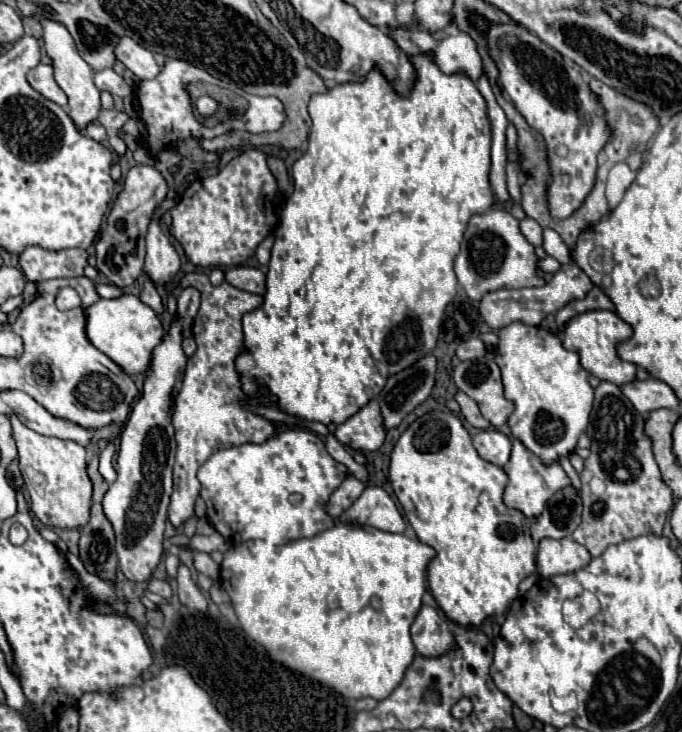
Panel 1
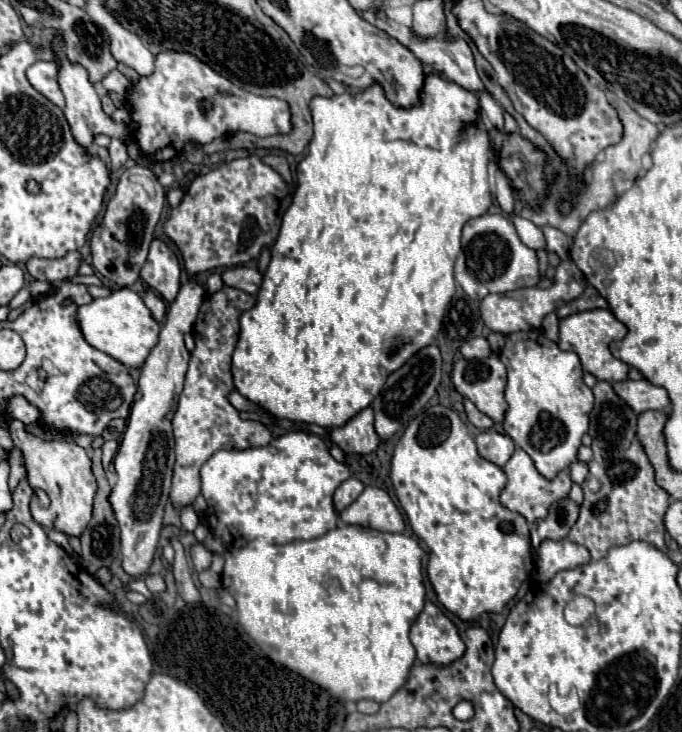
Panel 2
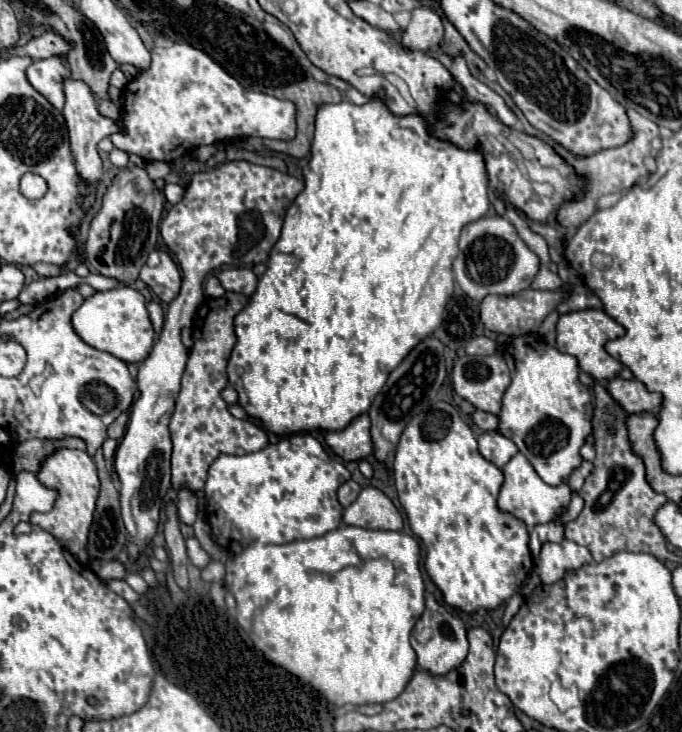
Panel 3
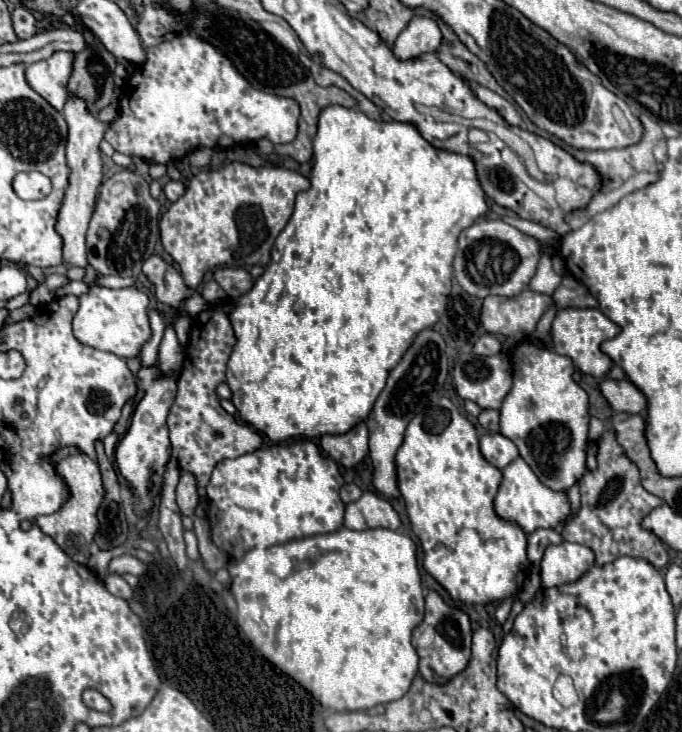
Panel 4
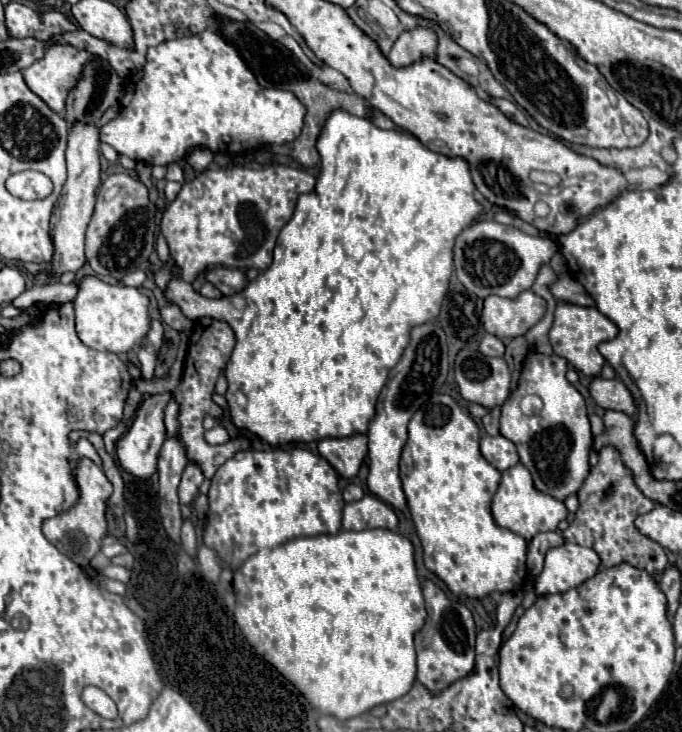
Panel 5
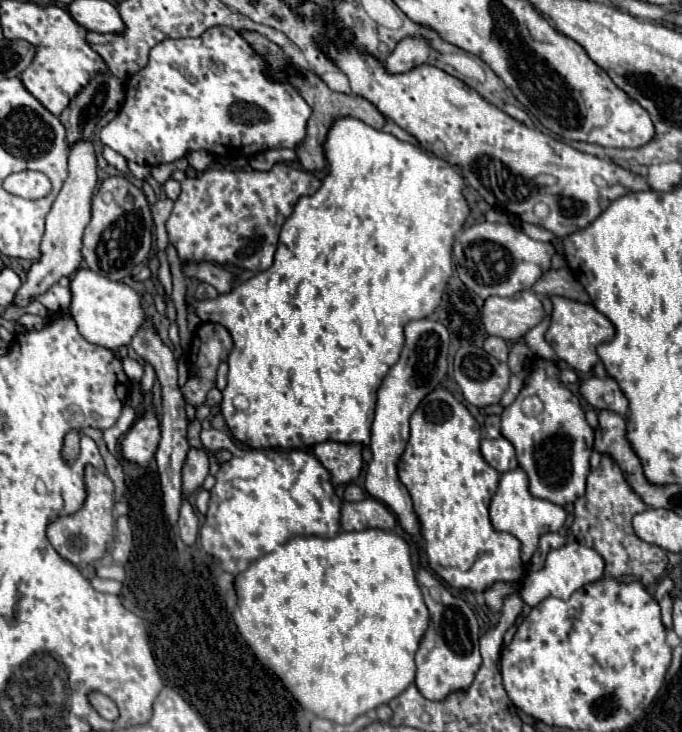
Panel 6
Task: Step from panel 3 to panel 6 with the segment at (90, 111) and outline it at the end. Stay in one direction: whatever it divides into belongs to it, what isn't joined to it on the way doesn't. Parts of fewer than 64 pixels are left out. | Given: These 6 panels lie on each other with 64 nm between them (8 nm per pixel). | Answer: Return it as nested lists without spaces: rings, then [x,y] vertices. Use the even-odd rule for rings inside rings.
[[[78,140],[68,148],[68,178],[52,204],[52,210],[46,218],[46,234],[42,238],[42,256],[38,262],[32,264],[28,270],[28,276],[18,290],[18,296],[14,304],[26,306],[32,296],[46,292],[52,284],[56,284],[66,274],[76,274],[82,262],[82,234],[84,228],[90,222],[90,208],[92,208],[92,196],[98,182],[96,176],[96,152],[94,152],[94,140]]]

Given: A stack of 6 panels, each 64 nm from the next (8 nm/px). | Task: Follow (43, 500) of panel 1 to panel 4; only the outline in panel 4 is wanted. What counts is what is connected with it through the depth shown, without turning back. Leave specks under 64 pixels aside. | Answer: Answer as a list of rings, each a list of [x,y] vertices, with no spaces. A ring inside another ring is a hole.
[[[76,452],[76,454],[70,454],[64,460],[58,460],[54,464],[54,472],[64,480],[70,496],[58,512],[48,514],[48,516],[36,516],[34,524],[44,534],[48,534],[72,560],[76,560],[80,564],[86,564],[88,558],[90,558],[88,546],[90,546],[90,542],[96,534],[96,526],[98,526],[96,510],[100,508],[100,498],[104,496],[104,486],[102,486],[98,464],[94,460],[90,460],[84,452]]]

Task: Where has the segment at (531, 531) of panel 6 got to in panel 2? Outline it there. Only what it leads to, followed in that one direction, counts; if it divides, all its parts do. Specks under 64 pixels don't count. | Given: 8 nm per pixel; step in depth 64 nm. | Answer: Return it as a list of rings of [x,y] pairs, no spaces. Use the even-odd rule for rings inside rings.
[[[516,448],[516,452],[512,454],[512,458],[506,462],[506,466],[504,466],[502,470],[504,470],[504,474],[508,476],[508,482],[506,482],[506,486],[504,486],[502,494],[500,494],[500,502],[502,502],[508,510],[522,514],[528,522],[536,522],[536,520],[544,518],[544,514],[548,514],[548,506],[550,506],[552,502],[556,502],[556,498],[564,498],[564,494],[568,494],[568,492],[570,492],[570,486],[572,486],[570,474],[568,474],[566,470],[558,472],[552,480],[544,478],[544,476],[536,470],[532,458],[530,458],[522,448]]]

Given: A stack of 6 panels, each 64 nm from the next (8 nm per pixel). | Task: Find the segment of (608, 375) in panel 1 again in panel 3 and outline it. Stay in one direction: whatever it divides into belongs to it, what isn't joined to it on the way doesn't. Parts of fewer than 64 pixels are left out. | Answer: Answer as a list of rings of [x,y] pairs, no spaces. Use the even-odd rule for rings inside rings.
[[[578,310],[578,312],[564,314],[564,316],[560,316],[560,320],[556,324],[556,330],[558,330],[556,348],[560,352],[566,352],[566,354],[576,356],[580,368],[584,372],[588,372],[592,378],[596,378],[596,380],[608,380],[610,382],[610,380],[614,380],[620,374],[622,364],[616,362],[604,350],[604,344],[608,340],[620,338],[624,334],[624,328],[614,318],[610,318],[604,310]]]

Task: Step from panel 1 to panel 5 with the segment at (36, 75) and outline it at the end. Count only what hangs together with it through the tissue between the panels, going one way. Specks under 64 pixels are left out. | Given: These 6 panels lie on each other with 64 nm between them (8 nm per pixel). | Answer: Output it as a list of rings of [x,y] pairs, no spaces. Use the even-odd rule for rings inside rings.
[[[52,46],[44,58],[24,70],[24,80],[54,112],[62,114],[68,90],[80,78],[80,70],[88,58],[92,58],[90,52],[76,50],[74,46]]]

